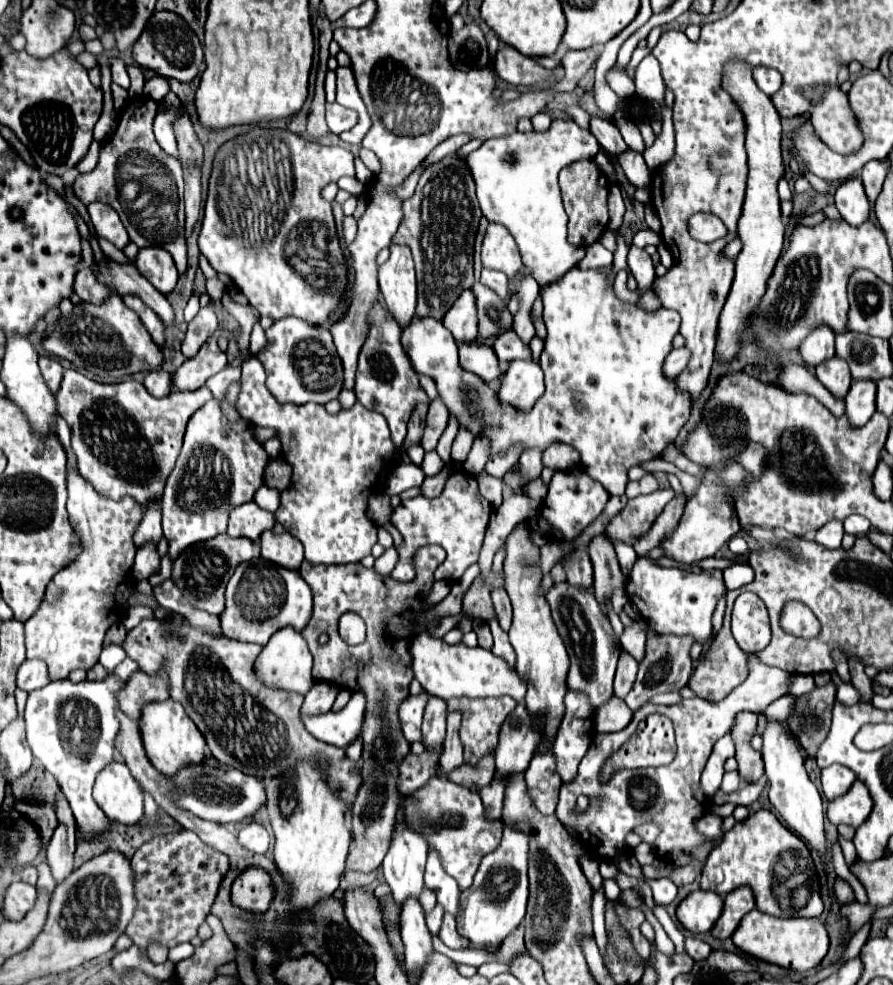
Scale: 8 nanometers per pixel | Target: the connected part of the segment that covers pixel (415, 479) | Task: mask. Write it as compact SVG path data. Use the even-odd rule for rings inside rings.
M397 464L397 466L391 468L391 472L387 476L385 492L389 496L397 496L403 490L421 486L423 480L425 480L425 474L423 474L423 470L419 466L415 466L415 464Z

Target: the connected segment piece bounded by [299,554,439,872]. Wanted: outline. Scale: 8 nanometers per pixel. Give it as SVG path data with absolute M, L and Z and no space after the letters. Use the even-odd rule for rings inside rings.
M425 554L425 576L417 576L411 584L399 584L395 590L397 598L385 598L385 594L369 594L365 586L365 568L357 564L319 564L313 566L303 562L299 574L313 590L313 616L307 628L301 632L313 654L313 678L333 684L343 684L349 690L363 690L367 696L365 722L363 722L363 786L353 804L353 836L355 844L349 850L347 868L371 872L381 866L387 854L395 806L399 802L399 792L395 788L397 762L409 754L409 742L401 734L397 706L409 696L409 682L413 680L409 646L417 636L413 622L421 618L427 608L423 604L425 594L433 584L433 572L439 564L431 562ZM345 612L357 612L367 624L367 640L359 646L349 646L341 640L337 632L339 618ZM327 632L329 642L319 644L319 634Z

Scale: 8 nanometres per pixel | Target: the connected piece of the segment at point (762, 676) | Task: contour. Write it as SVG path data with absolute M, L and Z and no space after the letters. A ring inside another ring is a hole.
M755 656L749 658L749 676L743 684L739 684L727 698L721 702L707 702L701 698L683 700L677 706L657 706L647 704L641 710L633 714L633 720L627 728L611 734L595 734L591 748L587 750L585 758L579 764L579 772L571 784L561 786L559 804L555 810L555 816L559 818L565 828L571 828L583 838L583 822L587 822L587 832L591 834L591 846L595 848L597 856L603 860L615 860L619 854L623 854L625 848L625 836L635 828L639 822L651 822L651 816L679 816L679 824L659 824L661 834L655 842L655 850L659 858L669 858L669 862L675 864L689 864L693 858L693 848L707 838L701 836L695 830L695 822L705 812L705 796L699 786L701 772L707 764L707 758L711 756L713 744L731 728L735 726L735 716L739 712L761 712L767 704L777 700L779 696L787 694L787 678L789 672L783 672L773 666L761 664ZM649 714L663 714L673 720L675 726L675 738L677 738L677 756L671 764L659 766L659 768L635 768L635 770L619 770L611 776L611 780L605 784L601 782L601 768L603 764L637 732L637 726L641 720L645 720ZM579 794L587 794L595 800L595 804L583 814L583 816L571 816L571 810L575 806L575 800Z

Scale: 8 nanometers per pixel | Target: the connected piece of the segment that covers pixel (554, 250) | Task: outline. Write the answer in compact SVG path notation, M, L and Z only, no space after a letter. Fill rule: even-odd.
M559 118L559 120L553 120L549 130L545 132L537 132L537 130L513 132L511 136L485 140L479 150L467 156L467 164L477 184L477 200L479 200L483 216L489 222L499 222L509 228L523 256L523 264L527 264L533 270L533 278L539 284L547 284L549 280L563 276L585 256L583 248L575 248L567 242L567 214L561 204L557 174L563 166L581 158L589 158L589 156L593 158L597 152L599 152L599 142L587 128L581 128L571 118Z

